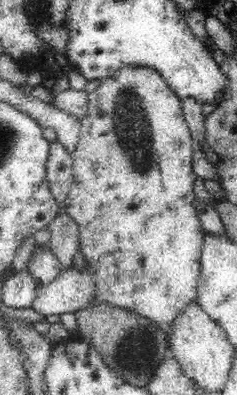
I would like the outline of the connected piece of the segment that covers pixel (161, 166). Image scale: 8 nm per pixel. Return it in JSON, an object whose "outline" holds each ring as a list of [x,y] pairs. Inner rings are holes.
{"outline":[[[121,65],[121,69],[113,71],[109,77],[101,79],[97,89],[88,93],[88,111],[83,117],[79,132],[79,141],[73,157],[73,186],[65,202],[65,211],[76,222],[79,230],[79,247],[85,258],[86,271],[92,276],[96,297],[115,308],[128,309],[153,320],[166,334],[169,333],[173,319],[190,302],[195,302],[198,291],[200,276],[201,249],[203,249],[204,229],[201,227],[201,220],[195,213],[193,205],[195,196],[193,194],[194,184],[198,177],[194,174],[193,167],[193,141],[192,132],[187,127],[187,121],[183,114],[183,107],[180,98],[166,81],[157,73],[145,65]]]}

